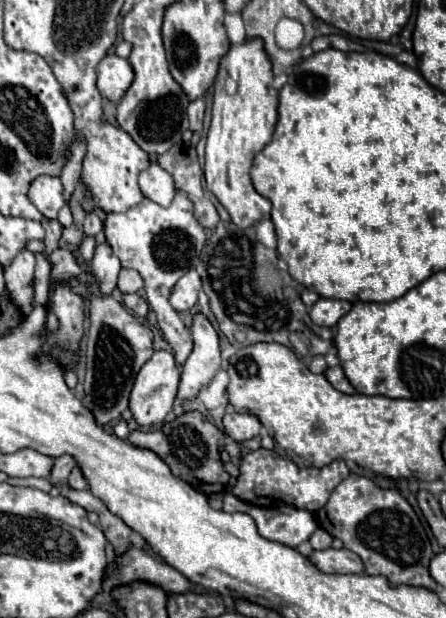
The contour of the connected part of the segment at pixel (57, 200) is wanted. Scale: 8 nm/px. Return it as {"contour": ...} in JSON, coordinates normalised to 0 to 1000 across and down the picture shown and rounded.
{"contour":[[[85,285],[67,304],[63,304],[63,320],[67,327],[103,350],[103,353],[130,353],[135,337],[148,330],[139,317],[139,294],[126,285]]]}

